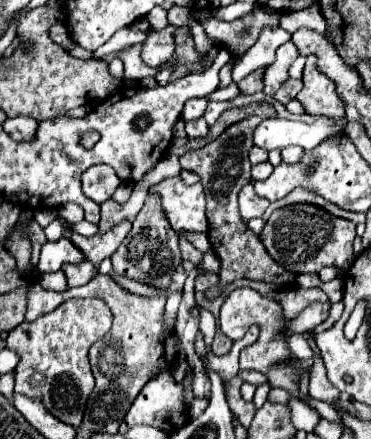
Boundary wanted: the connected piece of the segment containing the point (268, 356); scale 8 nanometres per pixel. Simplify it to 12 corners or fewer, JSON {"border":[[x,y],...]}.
{"border":[[247,287],[226,296],[222,332],[258,340],[240,352],[240,370],[266,374],[294,358],[288,320],[276,300]]}

